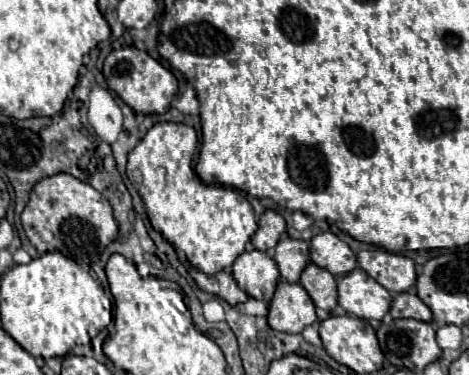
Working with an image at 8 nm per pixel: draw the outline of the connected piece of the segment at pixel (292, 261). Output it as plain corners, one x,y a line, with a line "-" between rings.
283,237
275,247
275,263
279,265
281,277
289,283
297,283
301,271
309,263
309,243
301,239

